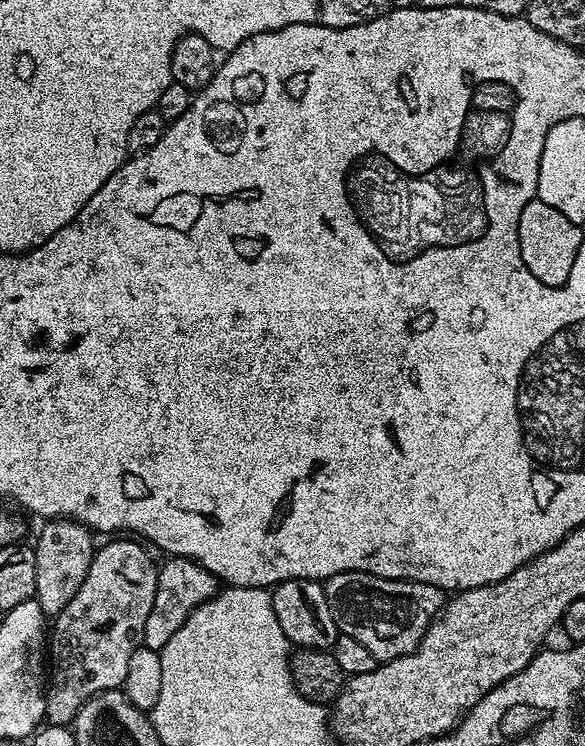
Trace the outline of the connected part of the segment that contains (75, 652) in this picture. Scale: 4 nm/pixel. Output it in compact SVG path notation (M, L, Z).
M112 538L109 540L112 540L109 544L104 544L101 548L99 545L93 551L90 570L86 570L86 578L82 582L82 586L78 586L78 594L74 594L74 598L70 598L66 610L58 613L50 624L50 671L46 676L46 691L44 696L45 717L47 723L52 726L71 725L75 721L78 710L87 700L103 692L117 691L123 685L124 679L126 678L126 670L130 670L130 654L134 654L134 650L141 647L144 627L146 626L146 617L150 615L150 606L154 606L154 590L156 589L158 564L157 561L152 561L151 554L153 555L153 553L143 543L137 542L132 538Z

